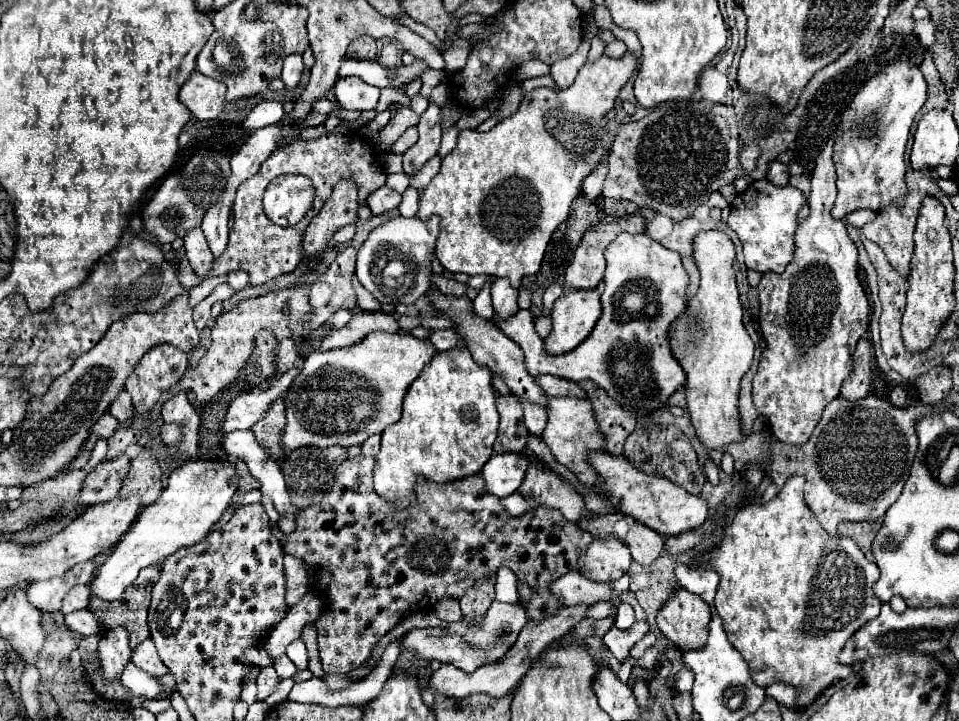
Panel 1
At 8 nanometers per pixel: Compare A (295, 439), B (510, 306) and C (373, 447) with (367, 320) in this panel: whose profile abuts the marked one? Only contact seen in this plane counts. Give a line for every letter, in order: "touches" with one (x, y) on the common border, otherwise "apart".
A: touches (362, 340)
B: apart
C: apart

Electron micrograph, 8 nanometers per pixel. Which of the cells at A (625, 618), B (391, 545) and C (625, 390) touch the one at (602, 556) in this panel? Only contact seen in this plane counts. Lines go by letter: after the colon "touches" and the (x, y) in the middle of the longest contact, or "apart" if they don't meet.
A: apart
B: touches (581, 553)
C: apart

